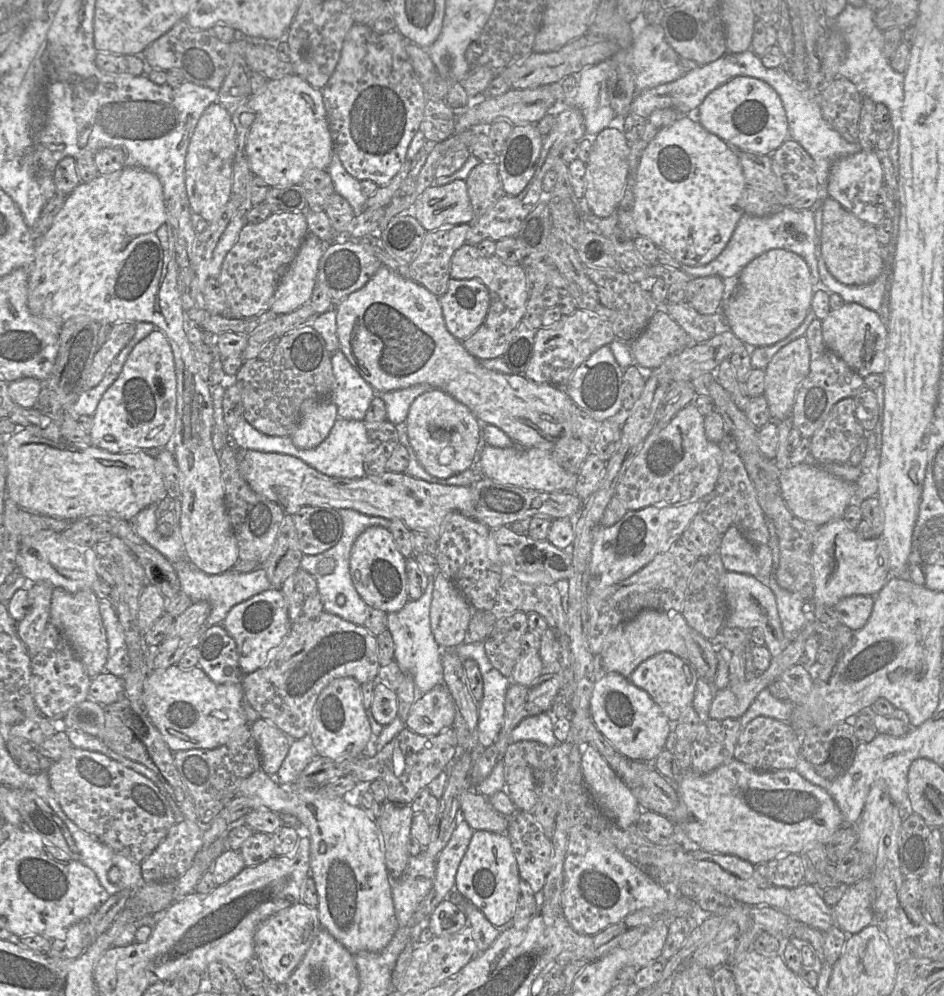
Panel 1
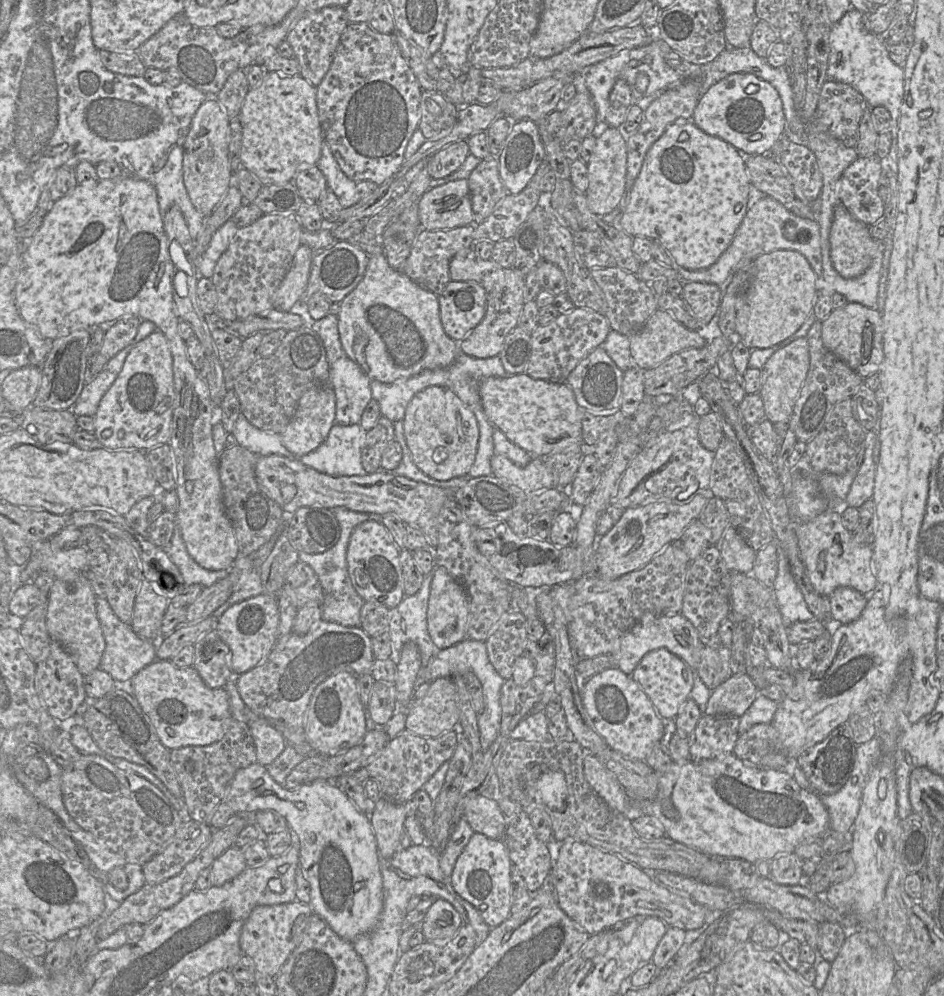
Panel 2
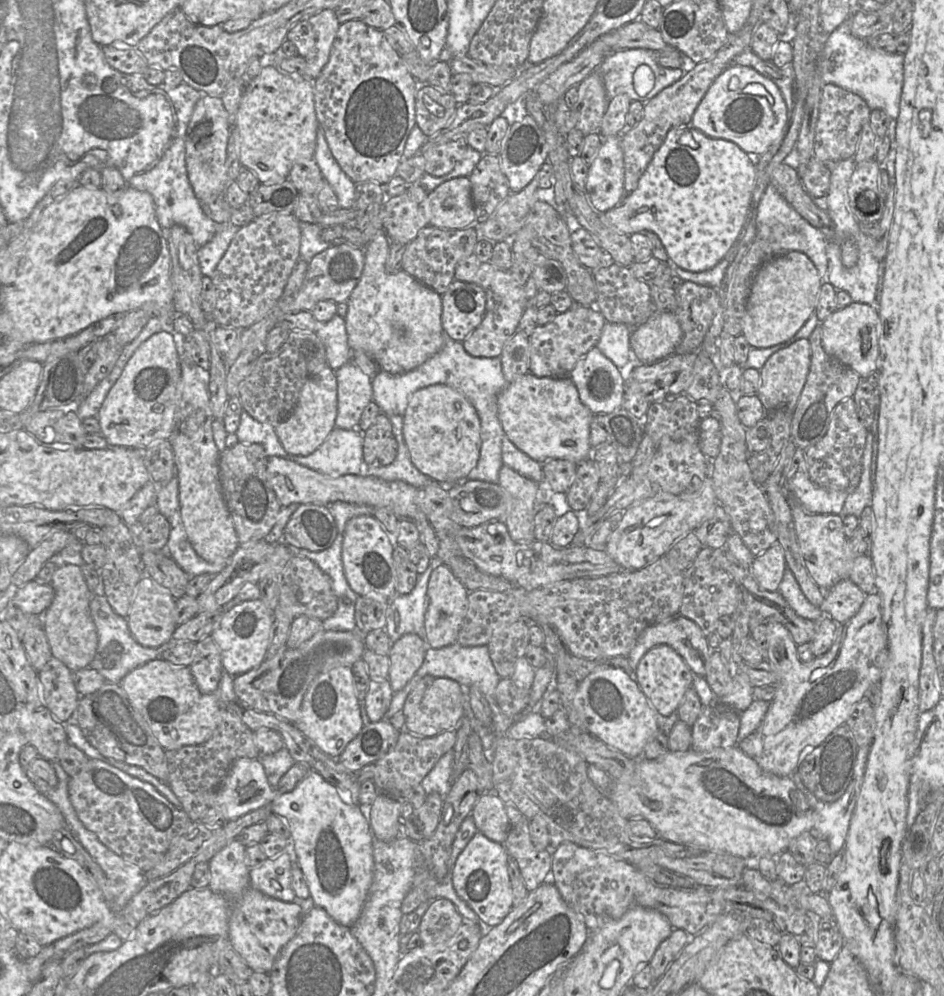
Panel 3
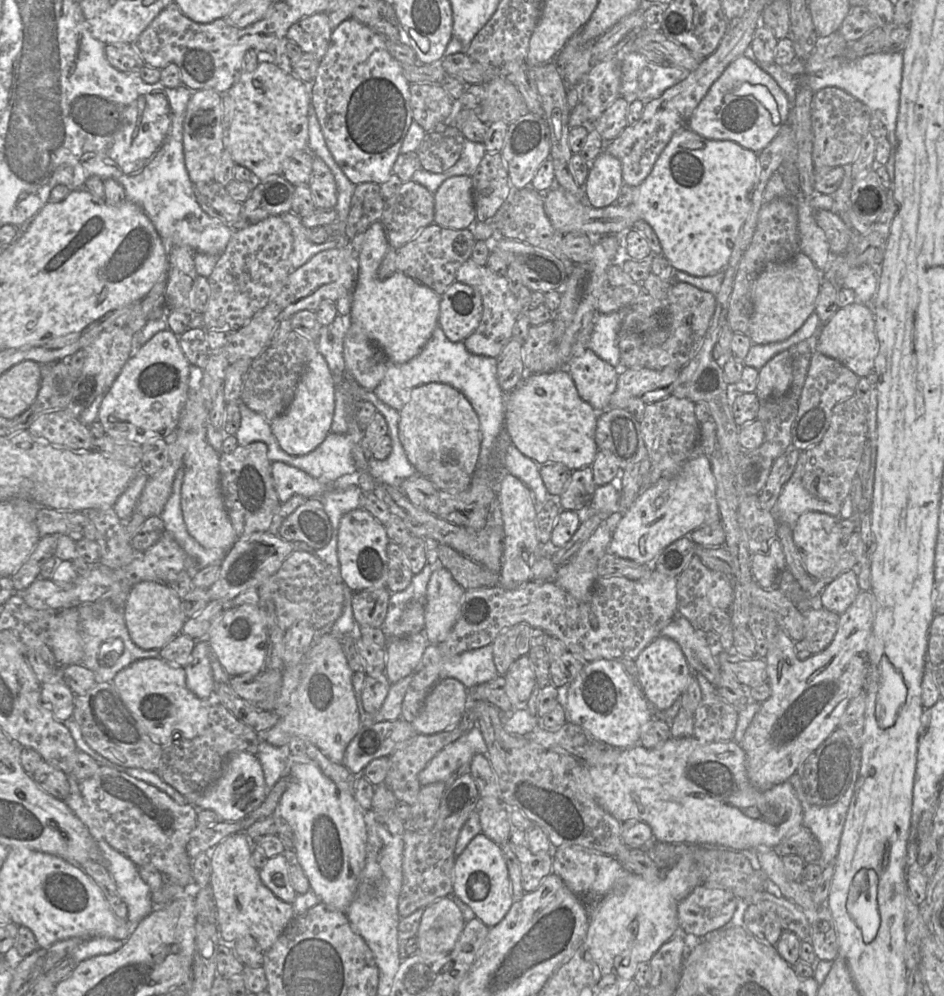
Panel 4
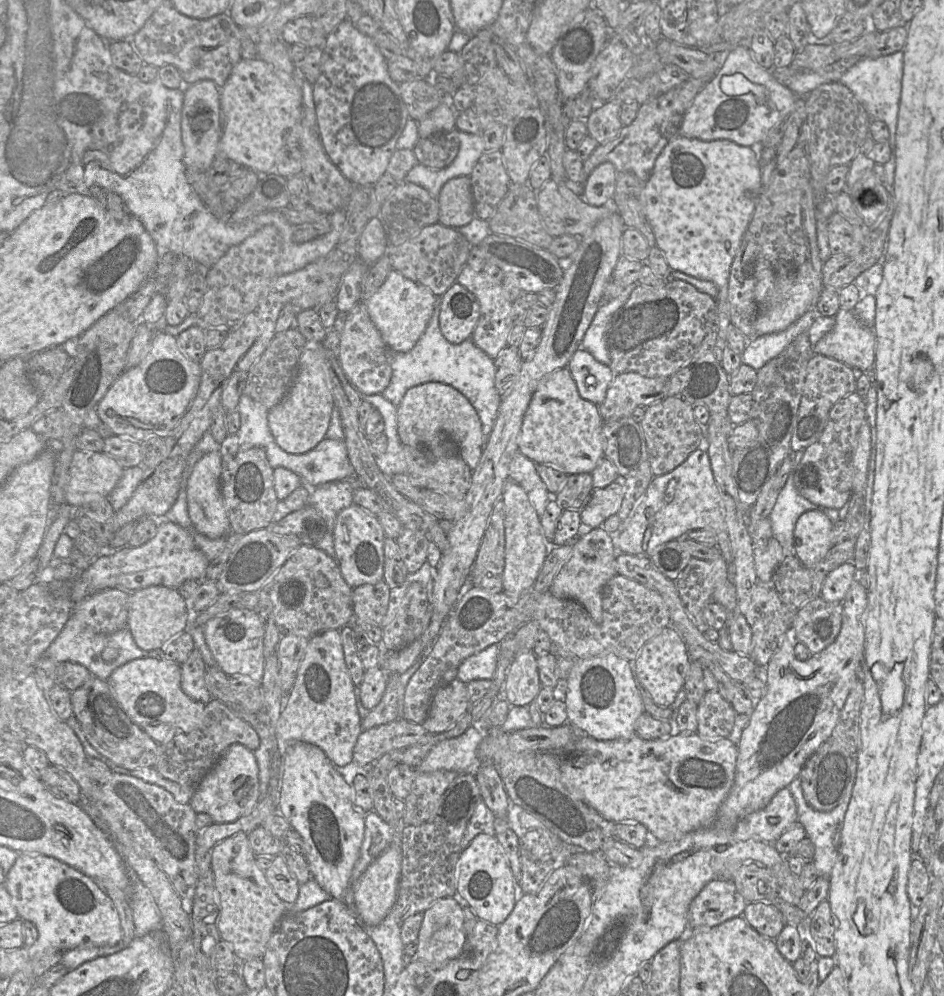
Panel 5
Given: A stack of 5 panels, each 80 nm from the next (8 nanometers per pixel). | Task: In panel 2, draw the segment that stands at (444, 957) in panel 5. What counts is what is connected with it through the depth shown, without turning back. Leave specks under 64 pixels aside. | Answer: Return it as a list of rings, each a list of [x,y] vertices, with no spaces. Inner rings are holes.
[[[437,898],[420,924],[426,941],[452,938],[464,924],[461,914],[445,899]]]

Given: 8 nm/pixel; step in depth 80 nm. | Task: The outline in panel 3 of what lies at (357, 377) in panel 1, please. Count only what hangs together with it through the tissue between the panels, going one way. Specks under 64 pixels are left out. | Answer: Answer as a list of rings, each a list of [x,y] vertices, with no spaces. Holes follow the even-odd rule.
[[[350,360],[335,371],[337,416],[335,427],[358,429],[364,408],[373,401],[372,380]]]

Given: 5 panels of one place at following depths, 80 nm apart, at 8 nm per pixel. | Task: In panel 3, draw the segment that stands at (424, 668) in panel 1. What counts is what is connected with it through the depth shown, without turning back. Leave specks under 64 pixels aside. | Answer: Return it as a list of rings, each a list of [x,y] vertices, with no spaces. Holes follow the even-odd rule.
[[[432,557],[426,571],[419,575],[414,589],[405,595],[396,594],[387,607],[386,631],[391,645],[402,635],[417,634],[426,644],[426,649],[431,648],[425,628],[425,613],[428,607],[428,582],[436,568],[443,562],[438,557]]]

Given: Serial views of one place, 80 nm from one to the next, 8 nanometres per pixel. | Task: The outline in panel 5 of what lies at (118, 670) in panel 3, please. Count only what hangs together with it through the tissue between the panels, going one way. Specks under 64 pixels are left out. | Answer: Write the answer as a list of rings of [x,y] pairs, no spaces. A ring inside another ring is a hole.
[[[70,616],[43,656],[48,657],[56,664],[66,661],[81,664],[92,676],[107,680],[111,673],[120,666],[138,658],[158,658],[158,654],[159,650],[144,651],[140,649],[126,626],[111,635],[105,635],[96,633],[75,616]]]

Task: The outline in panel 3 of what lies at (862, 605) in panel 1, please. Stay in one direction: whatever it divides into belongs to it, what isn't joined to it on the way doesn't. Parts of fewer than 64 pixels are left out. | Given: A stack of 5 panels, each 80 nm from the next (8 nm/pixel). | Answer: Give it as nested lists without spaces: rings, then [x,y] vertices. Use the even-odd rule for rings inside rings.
[[[843,579],[825,591],[820,609],[837,624],[844,624],[857,614],[865,597],[866,594],[854,582]]]

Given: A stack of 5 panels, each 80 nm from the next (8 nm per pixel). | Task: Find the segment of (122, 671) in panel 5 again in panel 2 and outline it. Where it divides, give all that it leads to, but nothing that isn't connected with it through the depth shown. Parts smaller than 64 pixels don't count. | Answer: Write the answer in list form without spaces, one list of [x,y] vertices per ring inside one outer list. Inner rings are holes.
[[[156,659],[140,670],[125,686],[151,720],[161,743],[169,750],[186,746],[207,746],[217,742],[225,735],[233,719],[226,690],[209,688],[193,666],[177,667],[169,660]]]

